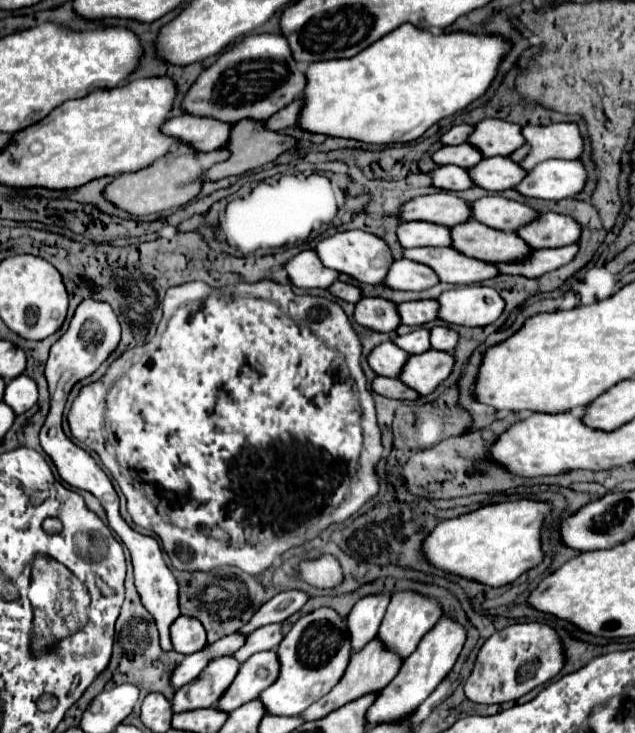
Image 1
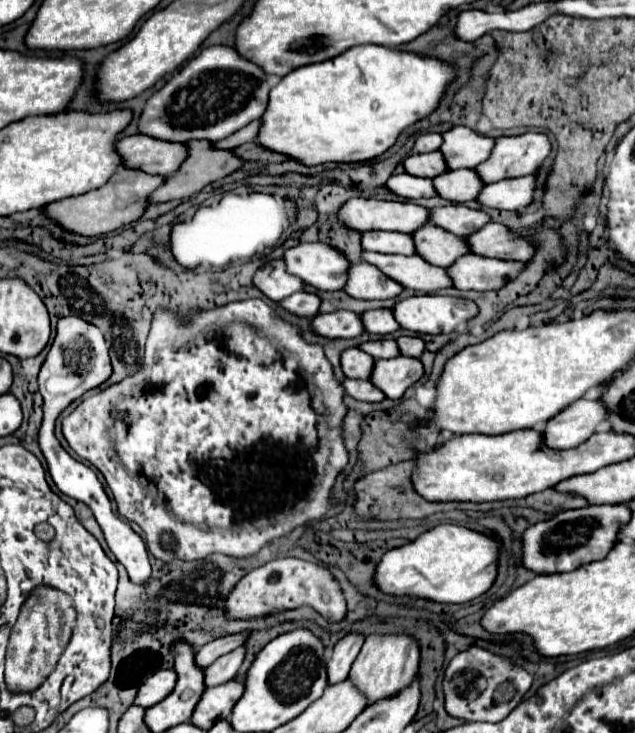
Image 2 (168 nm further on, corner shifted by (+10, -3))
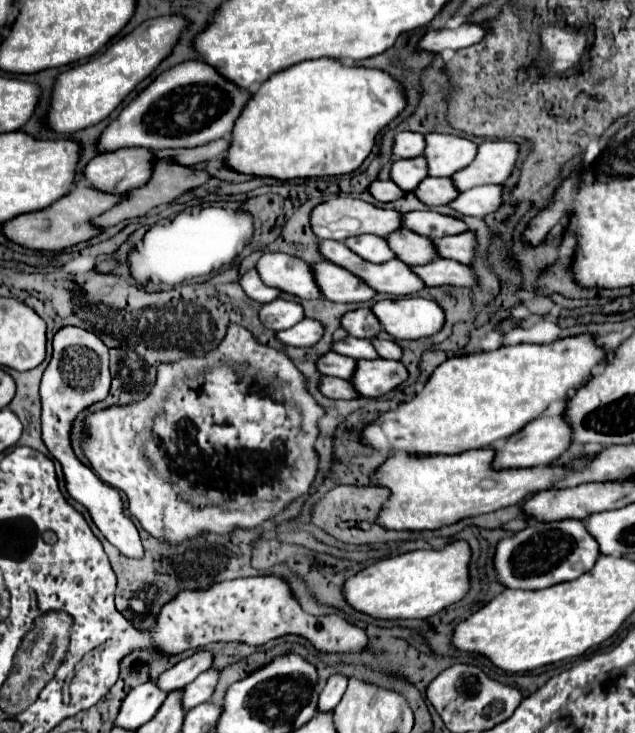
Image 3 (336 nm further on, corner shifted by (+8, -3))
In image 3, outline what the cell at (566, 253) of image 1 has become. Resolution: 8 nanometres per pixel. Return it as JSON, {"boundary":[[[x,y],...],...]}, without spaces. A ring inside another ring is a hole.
{"boundary":[[[436,258],[436,262],[430,262],[428,266],[412,266],[420,278],[424,278],[426,286],[476,286],[478,276],[470,266],[464,266],[456,260],[448,258]]]}

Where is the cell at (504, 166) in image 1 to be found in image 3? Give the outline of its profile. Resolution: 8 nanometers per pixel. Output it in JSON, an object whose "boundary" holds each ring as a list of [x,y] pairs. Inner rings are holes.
{"boundary":[[[428,176],[416,188],[416,196],[428,206],[450,204],[458,194],[460,192],[458,192],[452,178],[432,178],[432,176]]]}

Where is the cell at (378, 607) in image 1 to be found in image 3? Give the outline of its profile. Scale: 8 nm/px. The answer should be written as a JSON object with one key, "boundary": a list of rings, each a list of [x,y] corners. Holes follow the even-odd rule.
{"boundary":[[[332,674],[324,686],[324,690],[320,692],[320,700],[318,700],[318,710],[334,710],[334,706],[340,702],[344,690],[348,684],[348,676],[344,674]]]}

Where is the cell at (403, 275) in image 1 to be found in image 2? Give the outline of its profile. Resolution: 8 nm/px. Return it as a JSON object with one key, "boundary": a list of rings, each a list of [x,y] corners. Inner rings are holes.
{"boundary":[[[360,262],[350,266],[346,286],[342,288],[350,298],[358,300],[386,300],[402,292],[402,286],[386,278],[376,266]]]}

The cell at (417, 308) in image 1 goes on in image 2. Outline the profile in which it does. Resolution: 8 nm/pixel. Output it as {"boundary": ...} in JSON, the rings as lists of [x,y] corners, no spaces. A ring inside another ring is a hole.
{"boundary":[[[366,310],[362,314],[362,326],[364,326],[364,332],[378,334],[378,336],[390,334],[400,328],[390,310]]]}

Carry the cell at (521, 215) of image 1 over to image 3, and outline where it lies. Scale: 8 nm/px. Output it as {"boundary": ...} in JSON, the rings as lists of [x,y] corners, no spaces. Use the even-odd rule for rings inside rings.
{"boundary":[[[424,210],[424,212],[408,212],[404,214],[404,228],[410,228],[418,234],[430,236],[430,238],[444,238],[452,234],[462,234],[468,230],[468,226],[454,216],[438,214],[434,210]]]}

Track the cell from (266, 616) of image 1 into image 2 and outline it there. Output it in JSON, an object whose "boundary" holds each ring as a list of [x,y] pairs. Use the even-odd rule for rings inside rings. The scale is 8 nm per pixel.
{"boundary":[[[242,632],[242,634],[224,636],[224,638],[218,638],[218,640],[212,640],[212,642],[204,644],[204,646],[196,652],[196,660],[194,660],[196,666],[198,666],[198,668],[208,668],[216,658],[220,658],[220,656],[228,654],[230,650],[242,646],[244,640],[246,640],[246,636],[248,636],[248,634]]]}

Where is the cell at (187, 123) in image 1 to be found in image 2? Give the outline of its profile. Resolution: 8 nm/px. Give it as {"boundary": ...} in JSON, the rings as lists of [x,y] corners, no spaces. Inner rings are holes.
{"boundary":[[[144,134],[122,138],[114,146],[124,168],[136,168],[146,174],[158,174],[158,176],[174,174],[174,170],[178,170],[178,166],[186,158],[184,144],[164,142],[148,138]]]}

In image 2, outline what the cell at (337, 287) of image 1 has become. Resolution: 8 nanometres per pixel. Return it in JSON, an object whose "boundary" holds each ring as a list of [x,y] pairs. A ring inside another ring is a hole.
{"boundary":[[[296,292],[296,294],[288,296],[288,298],[284,298],[280,302],[280,306],[284,310],[288,310],[290,314],[294,314],[294,316],[308,318],[308,316],[316,316],[318,314],[320,298],[316,294],[310,294],[310,292]]]}

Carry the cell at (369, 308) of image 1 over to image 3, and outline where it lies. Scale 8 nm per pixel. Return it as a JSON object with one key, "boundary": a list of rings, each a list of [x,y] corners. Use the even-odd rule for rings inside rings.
{"boundary":[[[304,318],[296,326],[278,332],[278,340],[290,346],[314,346],[324,336],[324,324],[312,318]]]}

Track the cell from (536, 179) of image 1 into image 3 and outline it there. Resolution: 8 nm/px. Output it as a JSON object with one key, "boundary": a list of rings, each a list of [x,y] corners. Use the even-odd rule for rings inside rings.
{"boundary":[[[486,184],[486,186],[476,186],[472,190],[462,192],[450,206],[458,210],[462,216],[480,216],[484,218],[486,214],[498,212],[504,204],[504,186],[502,184]]]}

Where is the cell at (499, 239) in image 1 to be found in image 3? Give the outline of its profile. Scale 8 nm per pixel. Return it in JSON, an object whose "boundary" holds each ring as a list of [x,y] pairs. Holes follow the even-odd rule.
{"boundary":[[[400,228],[388,236],[388,244],[396,250],[396,256],[408,266],[424,266],[438,258],[438,250],[432,238],[414,230]]]}

